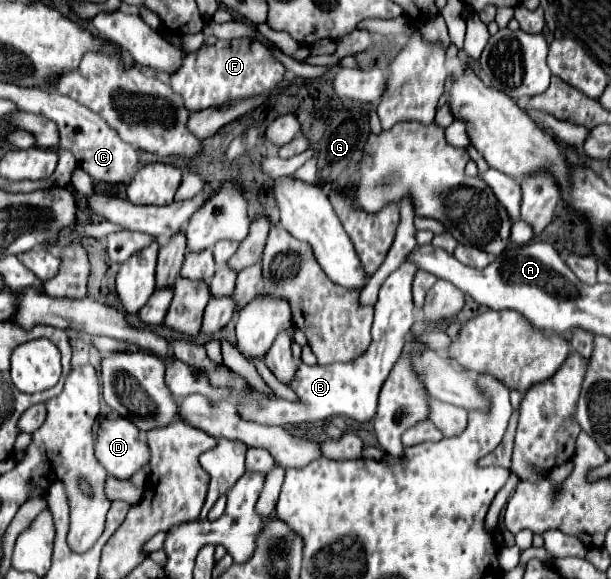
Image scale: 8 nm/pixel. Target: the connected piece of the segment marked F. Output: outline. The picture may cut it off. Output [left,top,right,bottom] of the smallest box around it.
[170,37,284,111]

